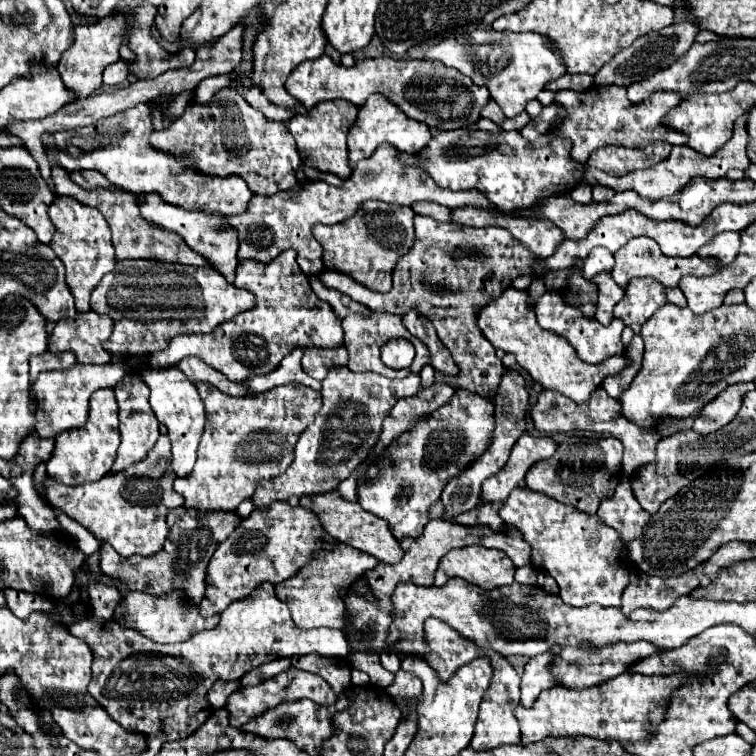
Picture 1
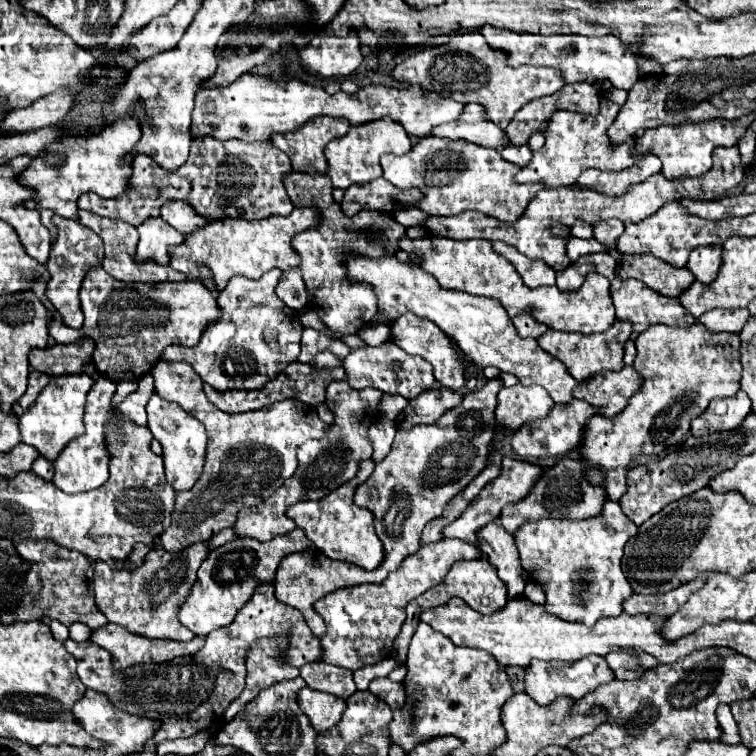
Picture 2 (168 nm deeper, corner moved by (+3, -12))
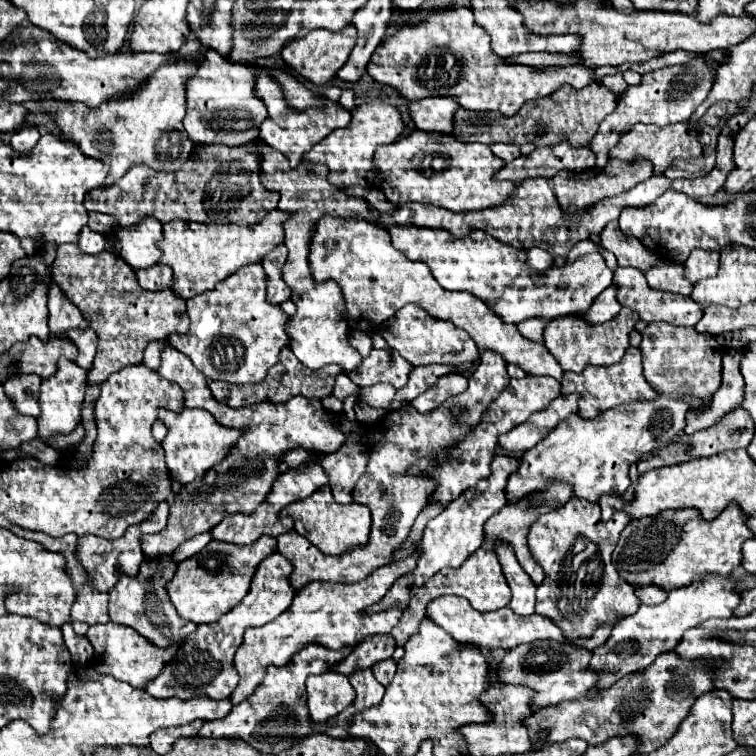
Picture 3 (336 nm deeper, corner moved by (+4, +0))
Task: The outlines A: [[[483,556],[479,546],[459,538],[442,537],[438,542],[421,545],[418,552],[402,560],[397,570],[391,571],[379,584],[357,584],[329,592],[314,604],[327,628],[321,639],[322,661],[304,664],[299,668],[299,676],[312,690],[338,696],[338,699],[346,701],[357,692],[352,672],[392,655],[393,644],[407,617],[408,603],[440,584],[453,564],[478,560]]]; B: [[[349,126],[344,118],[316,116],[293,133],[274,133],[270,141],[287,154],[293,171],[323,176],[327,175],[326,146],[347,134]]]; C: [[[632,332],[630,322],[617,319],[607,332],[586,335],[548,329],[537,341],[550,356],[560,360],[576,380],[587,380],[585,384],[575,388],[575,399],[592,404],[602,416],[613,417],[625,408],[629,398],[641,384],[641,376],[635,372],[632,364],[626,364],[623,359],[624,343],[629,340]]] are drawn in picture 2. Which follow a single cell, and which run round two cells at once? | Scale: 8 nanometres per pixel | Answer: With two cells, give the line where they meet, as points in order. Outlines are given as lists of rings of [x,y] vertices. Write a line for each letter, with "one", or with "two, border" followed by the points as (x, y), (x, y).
A: two, border (322, 661), (339, 667), (346, 667), (352, 671)
B: one
C: two, border (626, 364), (617, 370), (597, 372), (587, 380)

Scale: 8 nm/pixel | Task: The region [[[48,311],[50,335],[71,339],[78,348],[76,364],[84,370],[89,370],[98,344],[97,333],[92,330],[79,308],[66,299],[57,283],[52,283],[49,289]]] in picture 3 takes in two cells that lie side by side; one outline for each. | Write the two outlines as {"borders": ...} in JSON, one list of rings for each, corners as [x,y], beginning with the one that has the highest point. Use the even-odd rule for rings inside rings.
{"borders":[[[[52,283],[49,289],[48,311],[48,328],[50,335],[55,337],[66,337],[69,330],[86,329],[91,326],[79,308],[66,299],[57,283]]],[[[92,327],[86,329],[72,329],[67,332],[66,337],[71,339],[78,348],[76,364],[84,370],[89,370],[93,364],[98,344],[97,333]]]]}

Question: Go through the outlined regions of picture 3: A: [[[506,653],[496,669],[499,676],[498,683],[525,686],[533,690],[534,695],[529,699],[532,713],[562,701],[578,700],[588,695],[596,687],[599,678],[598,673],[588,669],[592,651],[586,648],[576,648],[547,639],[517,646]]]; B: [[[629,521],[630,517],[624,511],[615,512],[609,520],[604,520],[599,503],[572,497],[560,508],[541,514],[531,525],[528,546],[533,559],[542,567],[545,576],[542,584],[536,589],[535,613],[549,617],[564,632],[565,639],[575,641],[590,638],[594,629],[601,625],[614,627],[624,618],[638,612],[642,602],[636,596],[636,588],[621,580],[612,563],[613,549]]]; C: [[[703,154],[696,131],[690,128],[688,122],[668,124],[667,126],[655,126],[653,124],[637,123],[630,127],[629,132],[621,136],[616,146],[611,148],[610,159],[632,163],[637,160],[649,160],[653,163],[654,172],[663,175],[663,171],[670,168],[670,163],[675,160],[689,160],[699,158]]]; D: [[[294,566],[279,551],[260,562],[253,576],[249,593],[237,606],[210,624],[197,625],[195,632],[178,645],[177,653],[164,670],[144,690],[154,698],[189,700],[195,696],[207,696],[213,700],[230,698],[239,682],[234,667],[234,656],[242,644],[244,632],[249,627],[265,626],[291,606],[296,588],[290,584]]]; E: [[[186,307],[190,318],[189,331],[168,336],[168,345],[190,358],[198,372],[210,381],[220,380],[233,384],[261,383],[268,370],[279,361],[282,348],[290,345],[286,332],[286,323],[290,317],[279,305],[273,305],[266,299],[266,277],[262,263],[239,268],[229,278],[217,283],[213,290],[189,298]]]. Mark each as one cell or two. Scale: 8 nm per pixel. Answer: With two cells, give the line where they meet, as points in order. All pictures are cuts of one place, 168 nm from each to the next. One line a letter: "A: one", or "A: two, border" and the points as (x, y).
A: one
B: one
C: one
D: one
E: one

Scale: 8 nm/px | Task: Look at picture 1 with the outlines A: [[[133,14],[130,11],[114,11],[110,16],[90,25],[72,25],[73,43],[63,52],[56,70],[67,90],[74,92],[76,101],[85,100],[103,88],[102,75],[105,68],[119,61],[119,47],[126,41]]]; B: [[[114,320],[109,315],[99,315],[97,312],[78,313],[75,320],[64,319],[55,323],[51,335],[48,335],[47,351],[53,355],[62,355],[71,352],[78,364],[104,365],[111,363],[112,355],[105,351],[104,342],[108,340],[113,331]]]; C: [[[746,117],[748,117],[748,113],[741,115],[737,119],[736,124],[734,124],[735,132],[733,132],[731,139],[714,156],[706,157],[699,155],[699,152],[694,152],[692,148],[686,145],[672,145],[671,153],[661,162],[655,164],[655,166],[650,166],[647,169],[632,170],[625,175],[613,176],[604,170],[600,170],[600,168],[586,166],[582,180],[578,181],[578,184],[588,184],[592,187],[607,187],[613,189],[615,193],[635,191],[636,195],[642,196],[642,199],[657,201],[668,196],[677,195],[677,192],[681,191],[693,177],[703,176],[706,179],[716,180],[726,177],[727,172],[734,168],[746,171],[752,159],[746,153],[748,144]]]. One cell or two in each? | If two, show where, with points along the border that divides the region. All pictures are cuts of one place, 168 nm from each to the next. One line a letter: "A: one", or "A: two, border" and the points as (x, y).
A: one
B: one
C: one

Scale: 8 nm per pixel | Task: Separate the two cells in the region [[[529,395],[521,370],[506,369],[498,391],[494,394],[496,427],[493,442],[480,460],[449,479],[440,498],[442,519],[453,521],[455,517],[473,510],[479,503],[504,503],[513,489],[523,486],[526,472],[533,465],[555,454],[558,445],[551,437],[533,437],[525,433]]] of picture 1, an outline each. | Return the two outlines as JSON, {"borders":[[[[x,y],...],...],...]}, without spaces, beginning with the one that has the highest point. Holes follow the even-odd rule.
{"borders":[[[[506,369],[501,377],[498,391],[494,394],[494,418],[496,427],[493,442],[480,460],[477,460],[468,469],[455,474],[449,479],[447,486],[441,493],[442,519],[453,521],[455,517],[473,510],[480,503],[482,484],[487,478],[494,476],[501,471],[509,459],[513,445],[517,443],[519,437],[525,433],[527,424],[528,409],[530,407],[529,396],[524,374],[521,370]]],[[[524,433],[513,445],[503,469],[484,480],[480,503],[504,503],[513,489],[523,486],[526,472],[533,465],[552,458],[557,446],[551,437],[533,437]]]]}

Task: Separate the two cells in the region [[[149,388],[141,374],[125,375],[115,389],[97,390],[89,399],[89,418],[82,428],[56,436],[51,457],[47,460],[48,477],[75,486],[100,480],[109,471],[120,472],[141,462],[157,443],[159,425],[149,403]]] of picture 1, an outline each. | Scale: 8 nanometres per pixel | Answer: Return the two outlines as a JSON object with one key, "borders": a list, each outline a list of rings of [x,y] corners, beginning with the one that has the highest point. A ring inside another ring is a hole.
{"borders":[[[[141,374],[125,375],[121,381],[117,381],[114,394],[118,403],[118,424],[120,430],[120,446],[117,449],[115,462],[112,466],[112,472],[131,467],[137,462],[141,462],[150,452],[151,448],[157,443],[159,438],[159,425],[155,413],[149,403],[149,388]]],[[[103,388],[90,397],[89,418],[82,428],[61,432],[61,435],[56,436],[53,453],[46,463],[46,473],[56,482],[68,486],[95,482],[112,471],[119,446],[118,403],[114,389]]]]}

